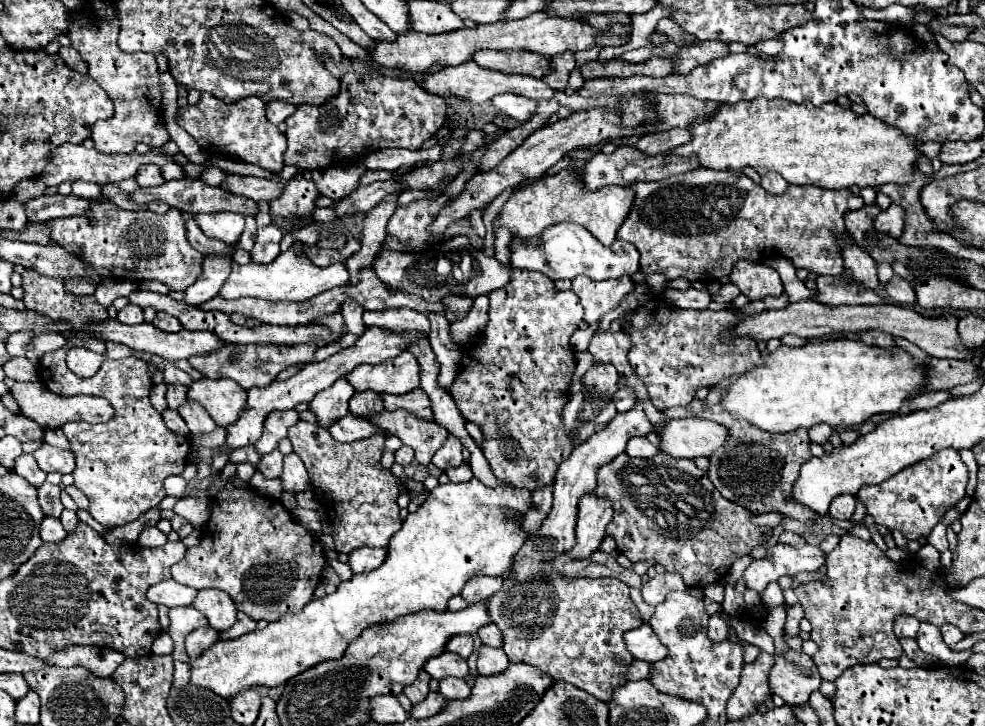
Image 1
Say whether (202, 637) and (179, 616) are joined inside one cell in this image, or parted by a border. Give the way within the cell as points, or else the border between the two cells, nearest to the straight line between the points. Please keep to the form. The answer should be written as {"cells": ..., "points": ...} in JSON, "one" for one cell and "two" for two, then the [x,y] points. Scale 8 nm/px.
{"cells":"two","points":[[190,659],[187,650],[185,650],[185,638],[193,630],[204,628],[208,625]]}

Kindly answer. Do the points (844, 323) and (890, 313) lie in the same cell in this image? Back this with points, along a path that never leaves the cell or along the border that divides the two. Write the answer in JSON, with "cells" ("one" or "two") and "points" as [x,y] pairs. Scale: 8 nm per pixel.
{"cells":"one","points":[[867,322]]}

